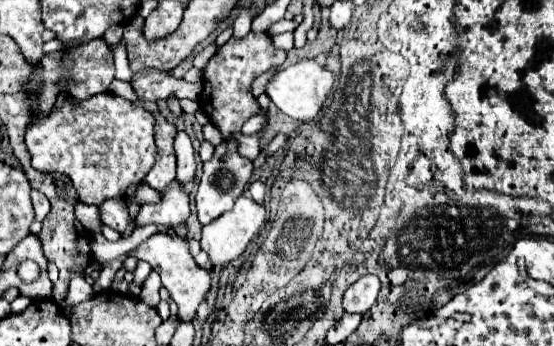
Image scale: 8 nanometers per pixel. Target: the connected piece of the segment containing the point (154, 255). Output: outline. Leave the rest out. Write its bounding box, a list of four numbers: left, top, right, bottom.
[129,233,211,323]

